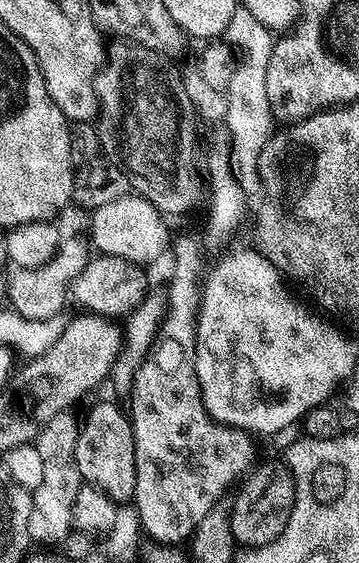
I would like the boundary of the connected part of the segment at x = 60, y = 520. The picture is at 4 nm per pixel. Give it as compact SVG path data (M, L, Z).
M71 411L58 414L54 418L50 418L50 422L44 425L40 430L40 435L36 437L34 443L38 454L42 458L42 486L31 489L32 493L32 509L30 510L30 526L28 527L29 541L42 544L40 546L48 546L44 544L59 544L66 538L66 534L74 531L72 515L74 514L74 498L78 498L78 490L81 486L80 475L78 474L78 466L74 458L74 446L76 445L76 435L78 433L78 420L72 417Z

